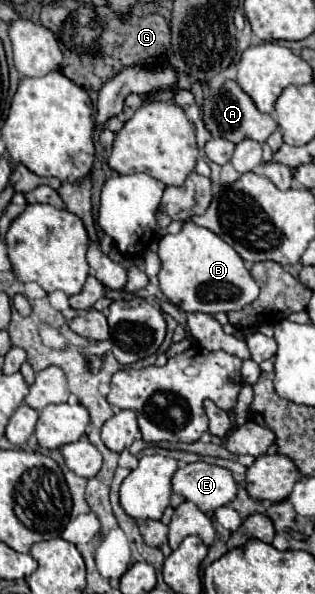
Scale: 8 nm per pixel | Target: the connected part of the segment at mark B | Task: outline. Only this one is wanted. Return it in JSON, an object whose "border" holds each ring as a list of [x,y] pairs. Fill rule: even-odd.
{"border":[[[186,221],[180,233],[160,239],[158,257],[162,263],[158,273],[160,289],[170,303],[186,313],[200,311],[214,315],[218,311],[238,311],[258,297],[258,285],[244,267],[242,257],[216,233],[192,221]]]}

